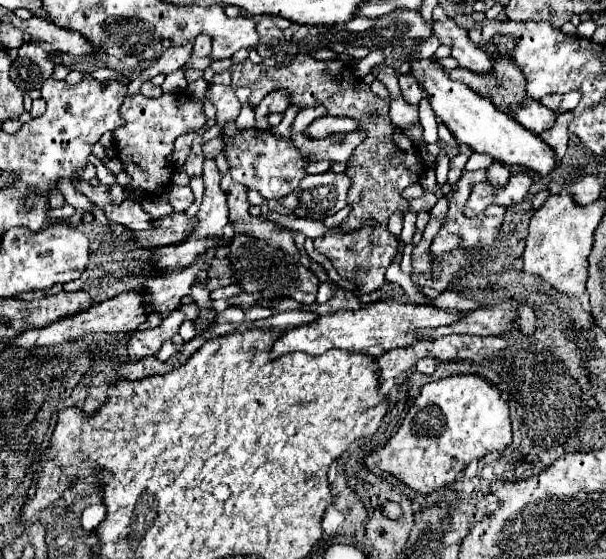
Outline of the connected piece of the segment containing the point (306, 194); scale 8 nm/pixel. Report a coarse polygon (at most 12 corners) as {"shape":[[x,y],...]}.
{"shape":[[307,175],[277,199],[299,217],[325,219],[347,205],[349,177]]}

